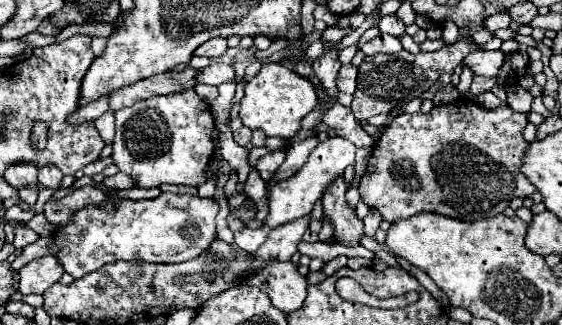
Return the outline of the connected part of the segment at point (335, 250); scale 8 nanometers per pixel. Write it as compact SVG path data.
M301 242L299 244L299 252L309 256L309 258L319 258L321 262L329 262L333 260L337 254L343 254L347 258L355 258L355 256L363 256L363 258L369 258L369 260L375 260L375 254L363 246L357 246L357 248L349 248L349 246L341 246L341 244L327 244L327 242L315 242L315 244L307 244L307 242Z

